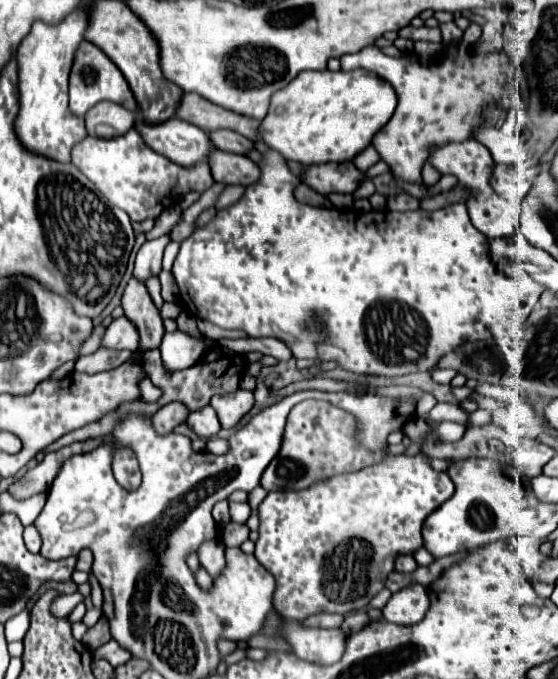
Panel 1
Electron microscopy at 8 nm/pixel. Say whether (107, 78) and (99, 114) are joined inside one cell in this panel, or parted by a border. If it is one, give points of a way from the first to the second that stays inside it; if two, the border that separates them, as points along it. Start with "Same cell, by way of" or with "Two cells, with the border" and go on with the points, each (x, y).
Two cells, with the border (83, 118), (94, 105), (102, 101), (117, 103), (138, 114)

